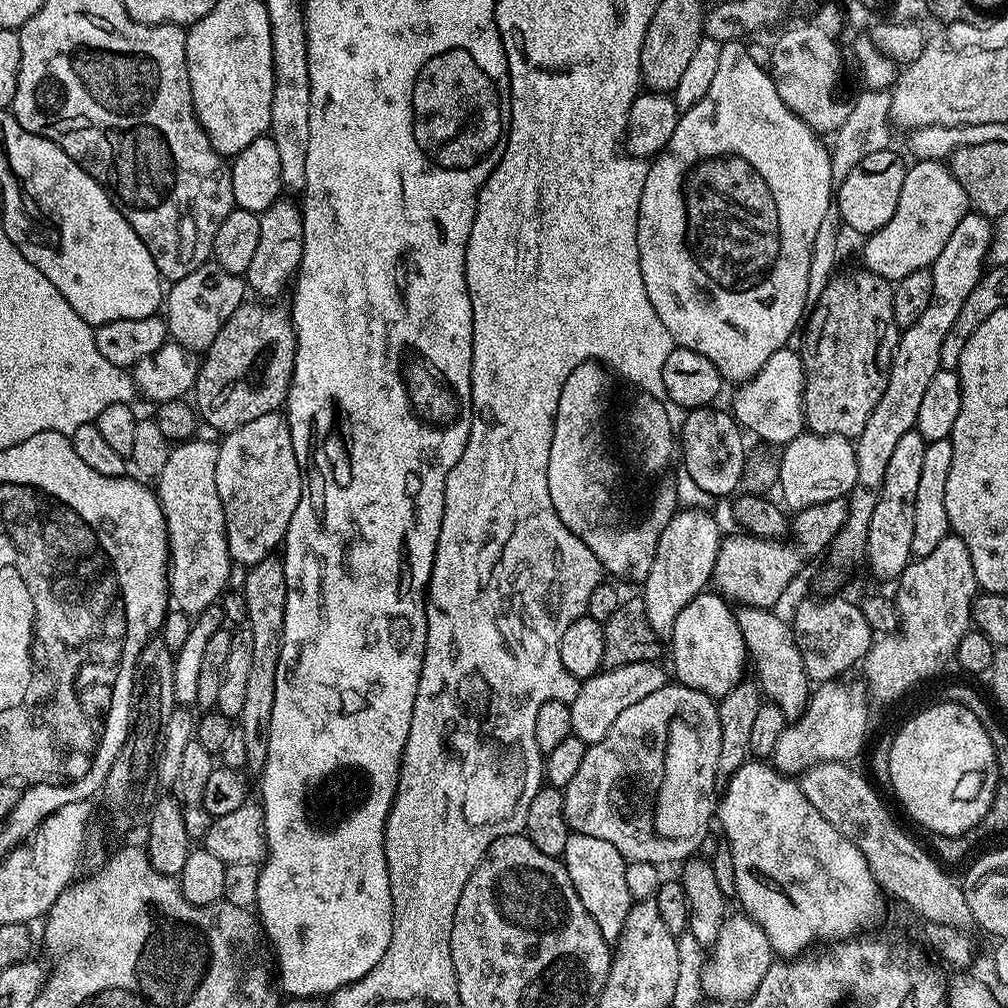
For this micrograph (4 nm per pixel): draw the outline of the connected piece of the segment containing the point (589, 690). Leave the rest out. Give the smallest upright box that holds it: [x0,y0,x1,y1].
[568,660,669,746]

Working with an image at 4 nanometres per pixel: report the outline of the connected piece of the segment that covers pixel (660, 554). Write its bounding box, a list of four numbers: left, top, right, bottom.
[642,508,721,638]

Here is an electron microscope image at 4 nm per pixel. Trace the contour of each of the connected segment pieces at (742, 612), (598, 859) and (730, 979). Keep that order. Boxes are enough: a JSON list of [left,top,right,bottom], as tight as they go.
[[735,605,812,721],[562,832,634,942],[701,914,774,1002]]

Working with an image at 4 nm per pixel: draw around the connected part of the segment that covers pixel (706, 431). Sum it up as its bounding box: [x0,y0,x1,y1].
[678,406,746,496]

